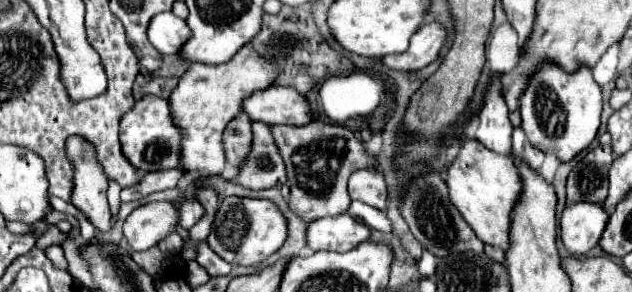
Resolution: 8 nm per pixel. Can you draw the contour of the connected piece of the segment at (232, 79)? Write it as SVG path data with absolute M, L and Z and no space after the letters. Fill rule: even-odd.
M245 45L237 55L223 65L193 63L181 77L177 89L169 97L169 105L183 133L181 165L185 171L197 171L201 177L221 175L225 167L225 151L221 145L221 135L231 119L243 111L243 99L263 87L271 87L279 75L279 67L271 67L267 59L259 59L259 53Z

